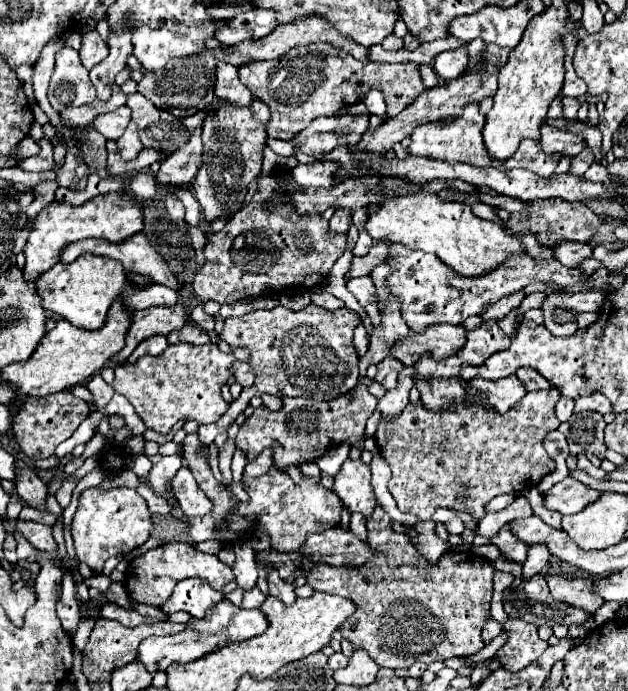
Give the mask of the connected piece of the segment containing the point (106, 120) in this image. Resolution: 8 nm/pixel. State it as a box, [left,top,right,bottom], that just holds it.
[94,105,130,139]

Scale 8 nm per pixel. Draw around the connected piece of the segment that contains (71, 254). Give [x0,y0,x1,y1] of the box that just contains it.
[60,231,182,291]

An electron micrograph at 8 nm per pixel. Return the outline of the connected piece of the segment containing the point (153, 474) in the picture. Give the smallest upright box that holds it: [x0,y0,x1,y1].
[148,455,182,495]

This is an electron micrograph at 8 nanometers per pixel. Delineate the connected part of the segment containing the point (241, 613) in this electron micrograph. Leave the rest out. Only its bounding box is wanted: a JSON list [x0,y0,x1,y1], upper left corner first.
[136,599,268,675]

